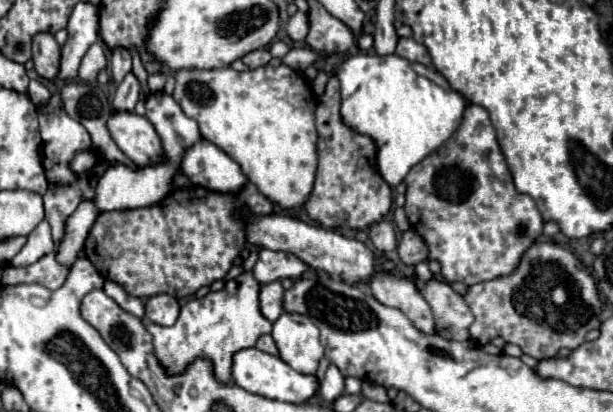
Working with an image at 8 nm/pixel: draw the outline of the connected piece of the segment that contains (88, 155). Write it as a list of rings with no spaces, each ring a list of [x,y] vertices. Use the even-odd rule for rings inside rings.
[[[86,150],[86,152],[80,152],[74,160],[72,160],[72,170],[76,172],[76,174],[82,174],[82,172],[88,172],[94,164],[98,162],[98,156],[94,154],[94,152],[90,152],[90,150]]]

